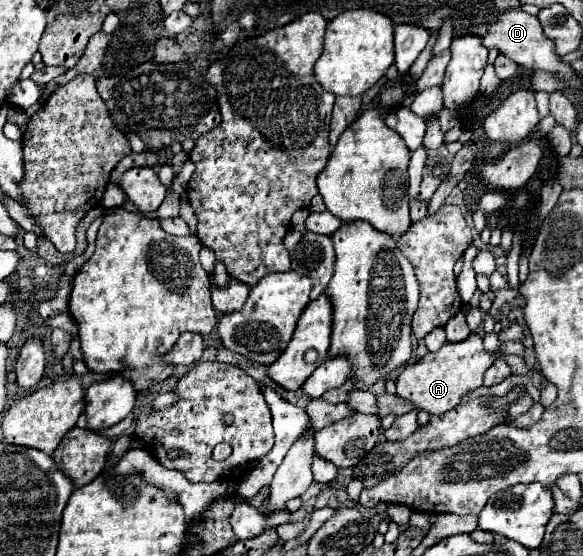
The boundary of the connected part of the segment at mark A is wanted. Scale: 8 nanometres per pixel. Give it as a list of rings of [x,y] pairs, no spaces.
[[[471,333],[465,341],[459,343],[445,343],[439,351],[427,353],[421,361],[405,367],[399,373],[397,379],[397,395],[411,401],[417,409],[423,409],[431,415],[443,415],[451,409],[455,409],[461,403],[461,397],[473,389],[479,389],[483,385],[483,375],[485,371],[493,365],[497,355],[507,355],[507,353],[517,353],[523,355],[525,349],[521,341],[501,345],[493,355],[485,351],[483,339],[479,333]]]

